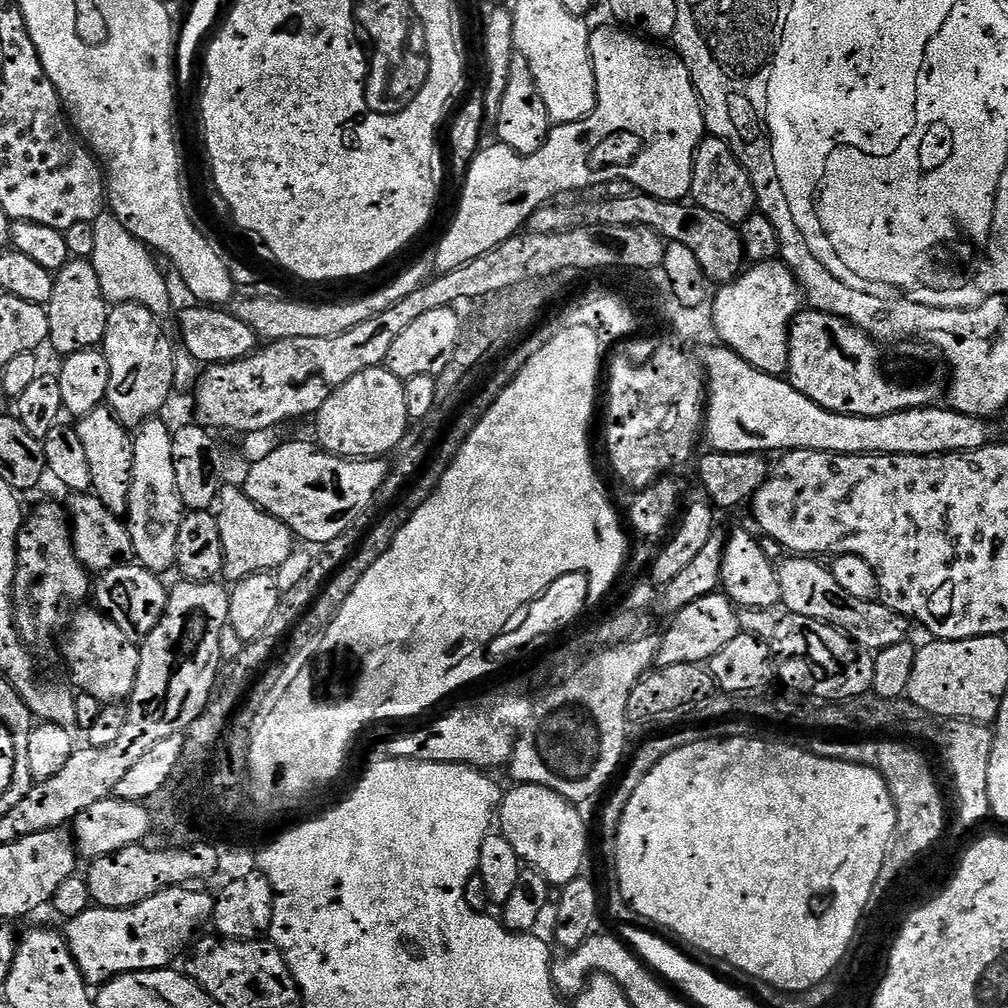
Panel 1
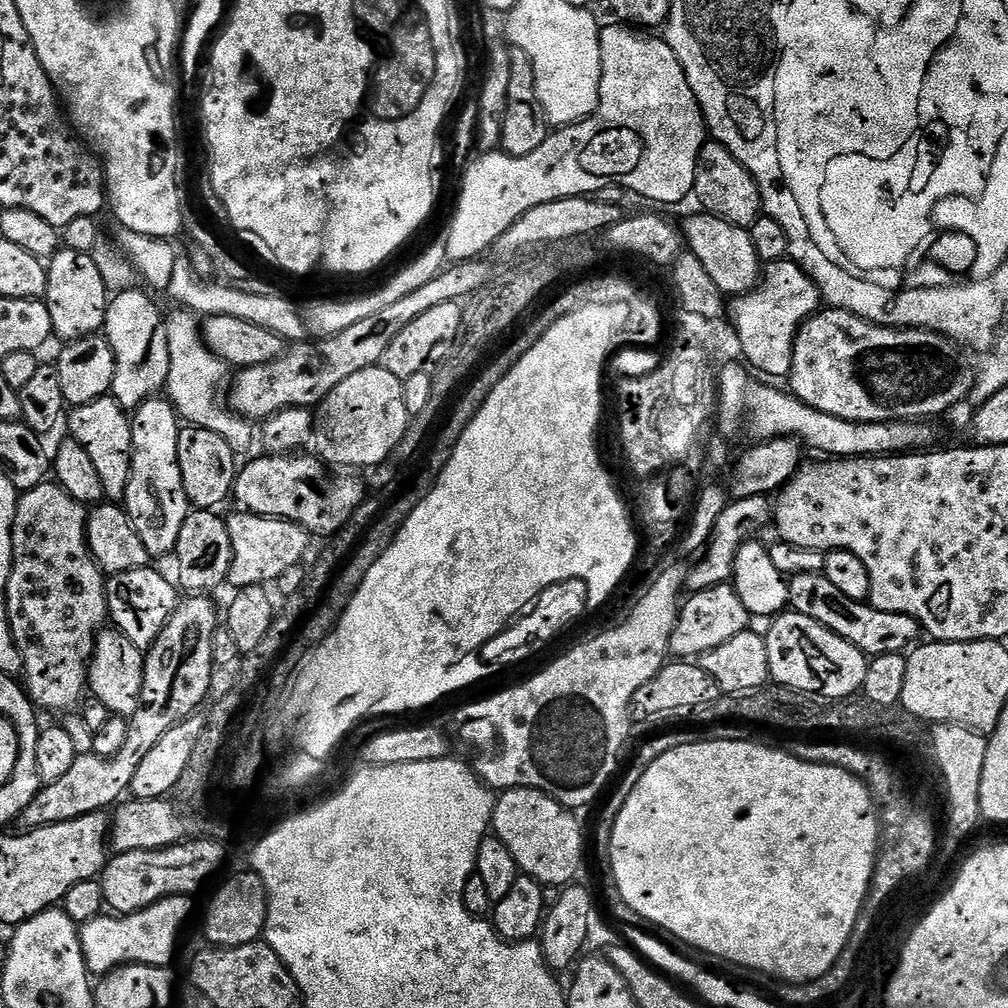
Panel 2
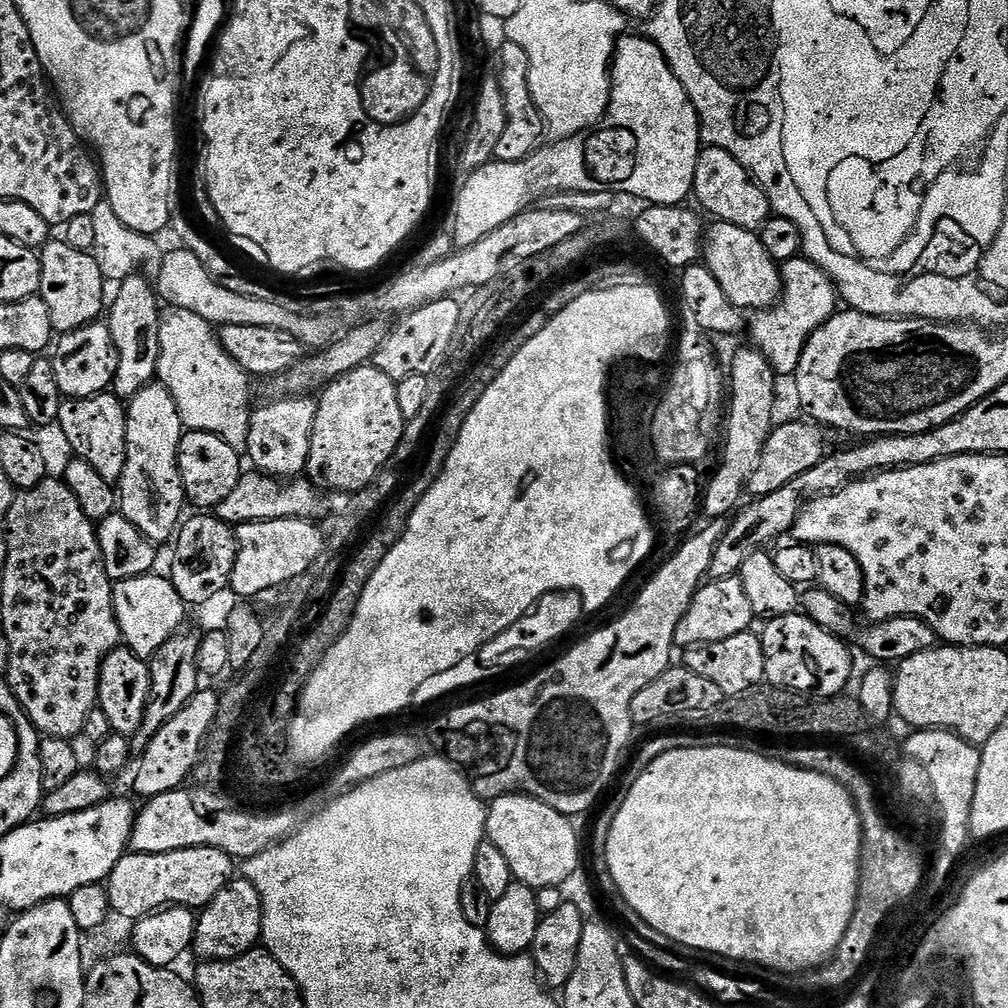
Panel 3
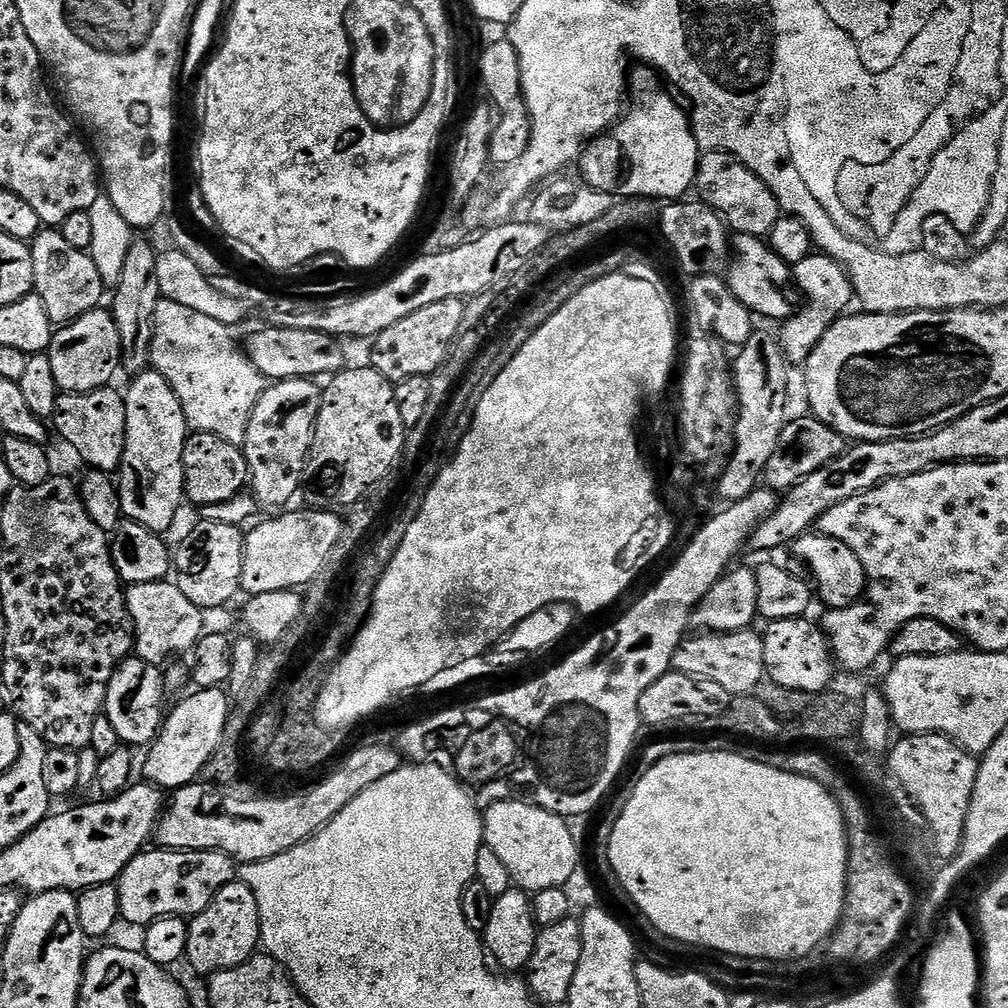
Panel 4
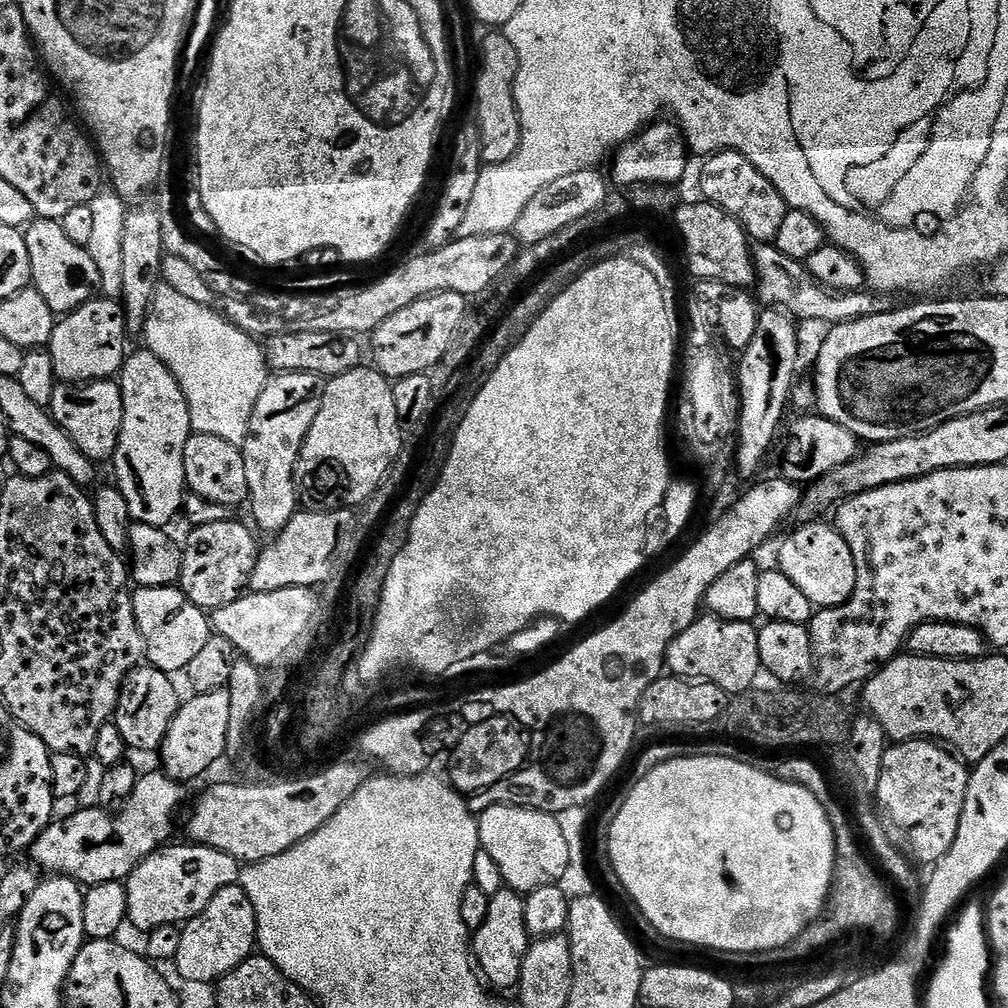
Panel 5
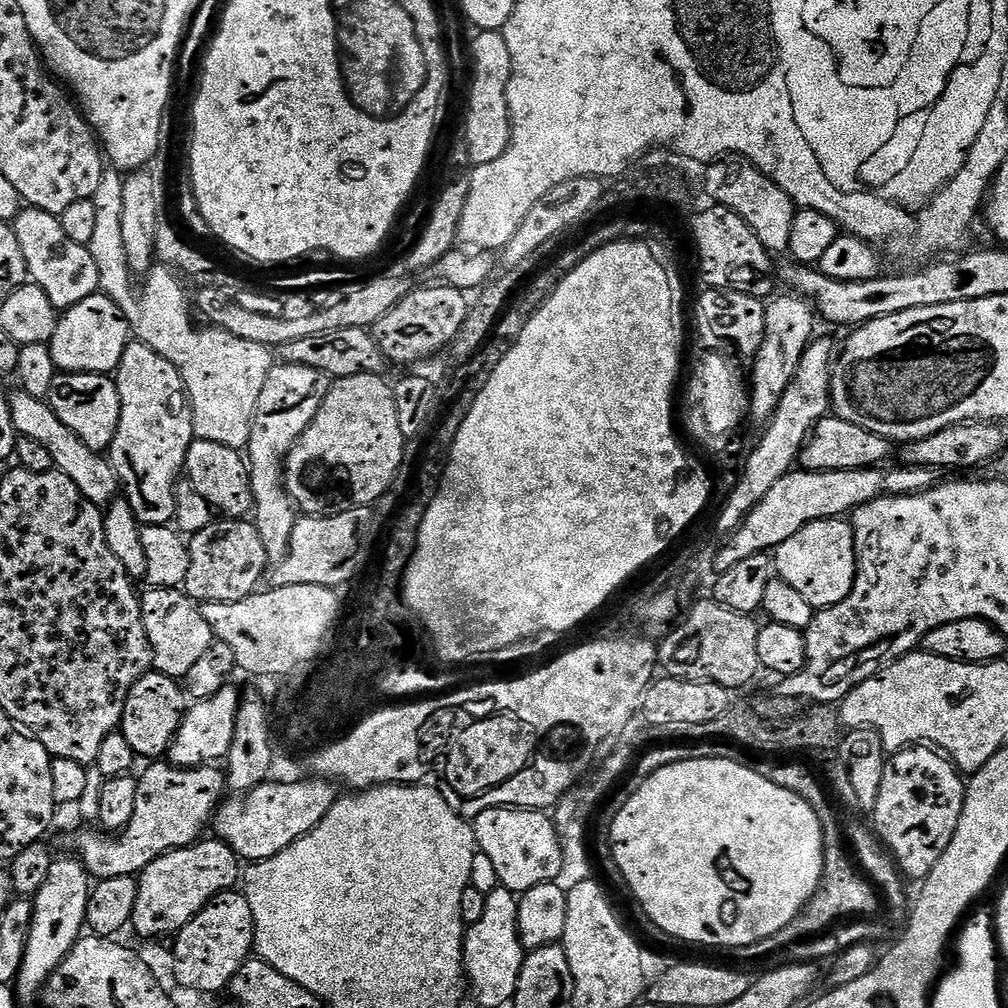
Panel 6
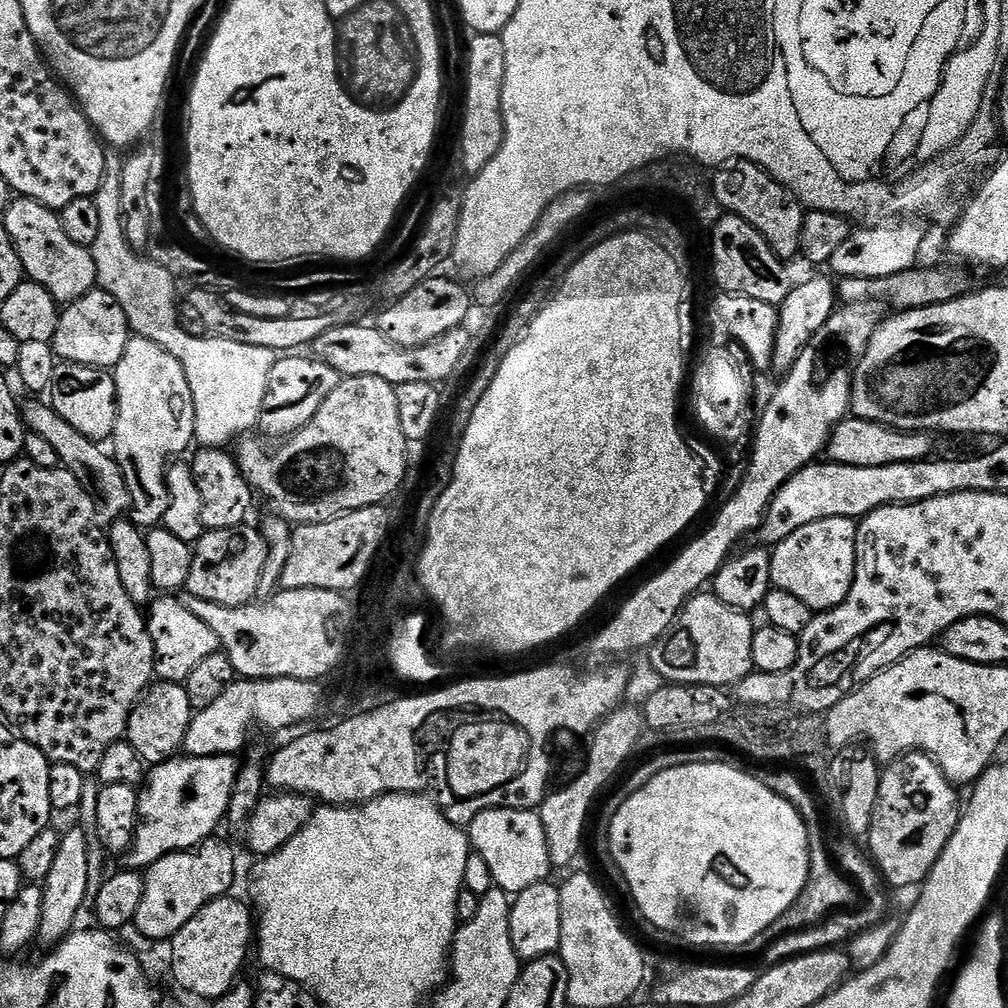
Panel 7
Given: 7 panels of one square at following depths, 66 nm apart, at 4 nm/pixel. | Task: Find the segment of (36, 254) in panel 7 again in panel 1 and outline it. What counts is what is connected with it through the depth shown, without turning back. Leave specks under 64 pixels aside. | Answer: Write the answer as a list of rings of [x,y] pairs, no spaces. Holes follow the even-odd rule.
[[[72,258],[54,276],[54,294],[50,294],[47,343],[60,358],[103,345],[110,304],[99,289],[98,277],[91,259]]]

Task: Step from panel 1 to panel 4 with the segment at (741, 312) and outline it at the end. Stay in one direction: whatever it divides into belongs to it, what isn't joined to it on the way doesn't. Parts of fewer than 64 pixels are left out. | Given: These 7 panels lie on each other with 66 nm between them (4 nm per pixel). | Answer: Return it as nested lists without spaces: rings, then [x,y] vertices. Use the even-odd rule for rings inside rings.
[[[813,254],[802,258],[802,262],[792,265],[792,278],[797,289],[808,299],[808,305],[801,307],[788,320],[783,321],[779,329],[780,344],[784,348],[784,356],[792,366],[802,366],[810,358],[814,346],[830,330],[835,320],[849,311],[848,303],[854,300],[852,279],[848,272],[834,258],[823,254]]]

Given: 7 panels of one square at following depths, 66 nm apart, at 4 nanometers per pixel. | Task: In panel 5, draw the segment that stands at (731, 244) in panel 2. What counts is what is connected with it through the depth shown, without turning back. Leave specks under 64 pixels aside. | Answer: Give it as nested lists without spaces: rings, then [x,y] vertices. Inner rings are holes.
[[[757,243],[752,260],[756,264],[754,292],[759,303],[783,310],[797,321],[821,320],[824,326],[835,326],[889,311],[890,303],[888,304],[887,295],[877,294],[871,290],[834,292],[825,288],[808,273],[807,267],[801,261],[786,258],[786,254],[782,254],[782,250],[778,250],[775,243]]]

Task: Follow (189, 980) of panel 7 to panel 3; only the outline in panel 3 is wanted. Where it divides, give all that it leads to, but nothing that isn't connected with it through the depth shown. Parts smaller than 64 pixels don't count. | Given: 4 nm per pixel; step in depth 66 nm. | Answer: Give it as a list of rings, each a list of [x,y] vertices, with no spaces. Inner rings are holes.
[[[233,878],[196,916],[196,932],[191,947],[201,961],[233,960],[261,943],[262,898],[249,880]]]

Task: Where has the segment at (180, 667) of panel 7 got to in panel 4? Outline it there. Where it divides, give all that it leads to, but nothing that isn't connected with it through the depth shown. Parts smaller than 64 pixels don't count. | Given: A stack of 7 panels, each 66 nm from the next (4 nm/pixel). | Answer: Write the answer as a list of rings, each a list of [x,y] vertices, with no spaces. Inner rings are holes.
[[[167,579],[127,585],[124,601],[128,607],[128,616],[132,620],[135,655],[151,664],[160,666],[163,665],[163,660],[169,659],[168,661],[171,661],[176,658],[171,658],[171,656],[176,656],[179,652],[191,653],[196,644],[199,643],[201,636],[206,632],[206,627],[204,627],[205,613],[198,606],[194,606],[194,602],[190,602],[190,598],[186,598],[186,594],[182,594],[182,590],[178,590],[176,583],[169,582]]]

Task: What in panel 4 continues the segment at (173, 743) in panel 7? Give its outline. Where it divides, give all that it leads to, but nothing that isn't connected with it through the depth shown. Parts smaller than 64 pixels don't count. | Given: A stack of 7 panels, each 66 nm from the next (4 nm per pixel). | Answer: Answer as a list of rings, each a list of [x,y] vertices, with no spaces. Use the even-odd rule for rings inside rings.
[[[129,658],[118,665],[108,683],[102,714],[110,718],[121,745],[151,745],[160,731],[161,724],[164,723],[166,715],[164,696],[166,697],[164,672],[157,665],[139,658]]]

